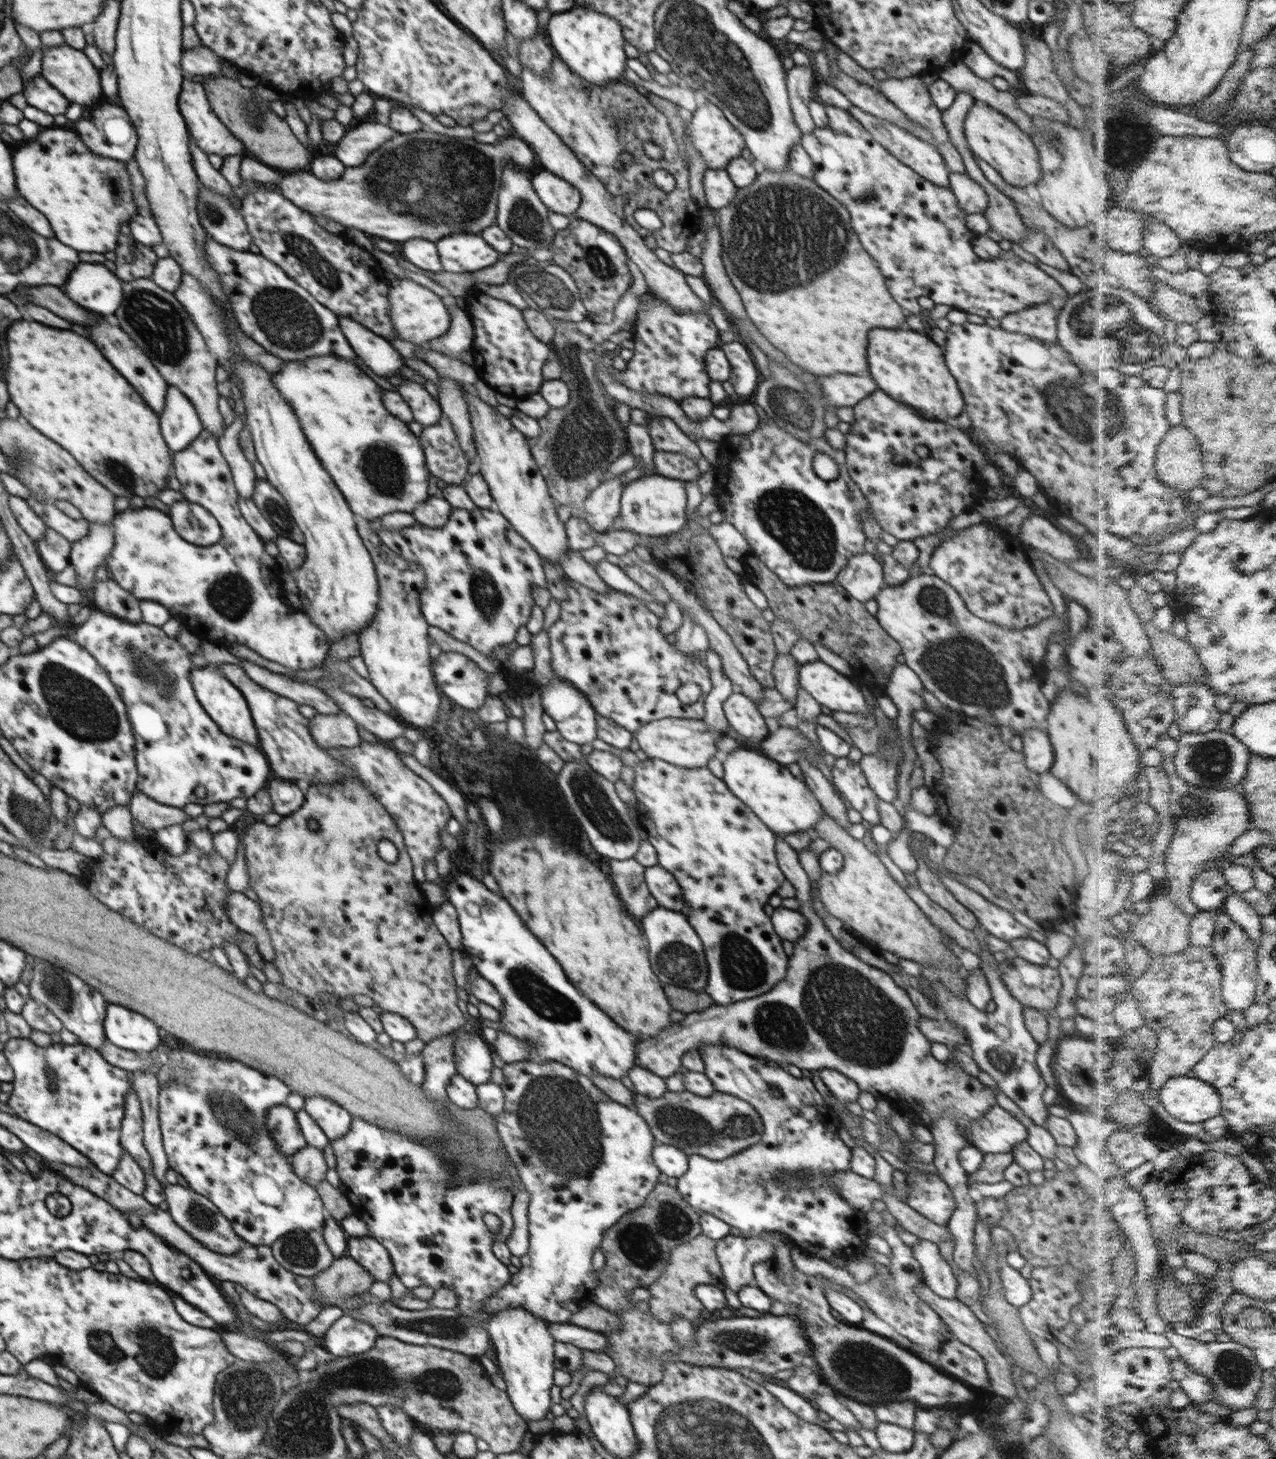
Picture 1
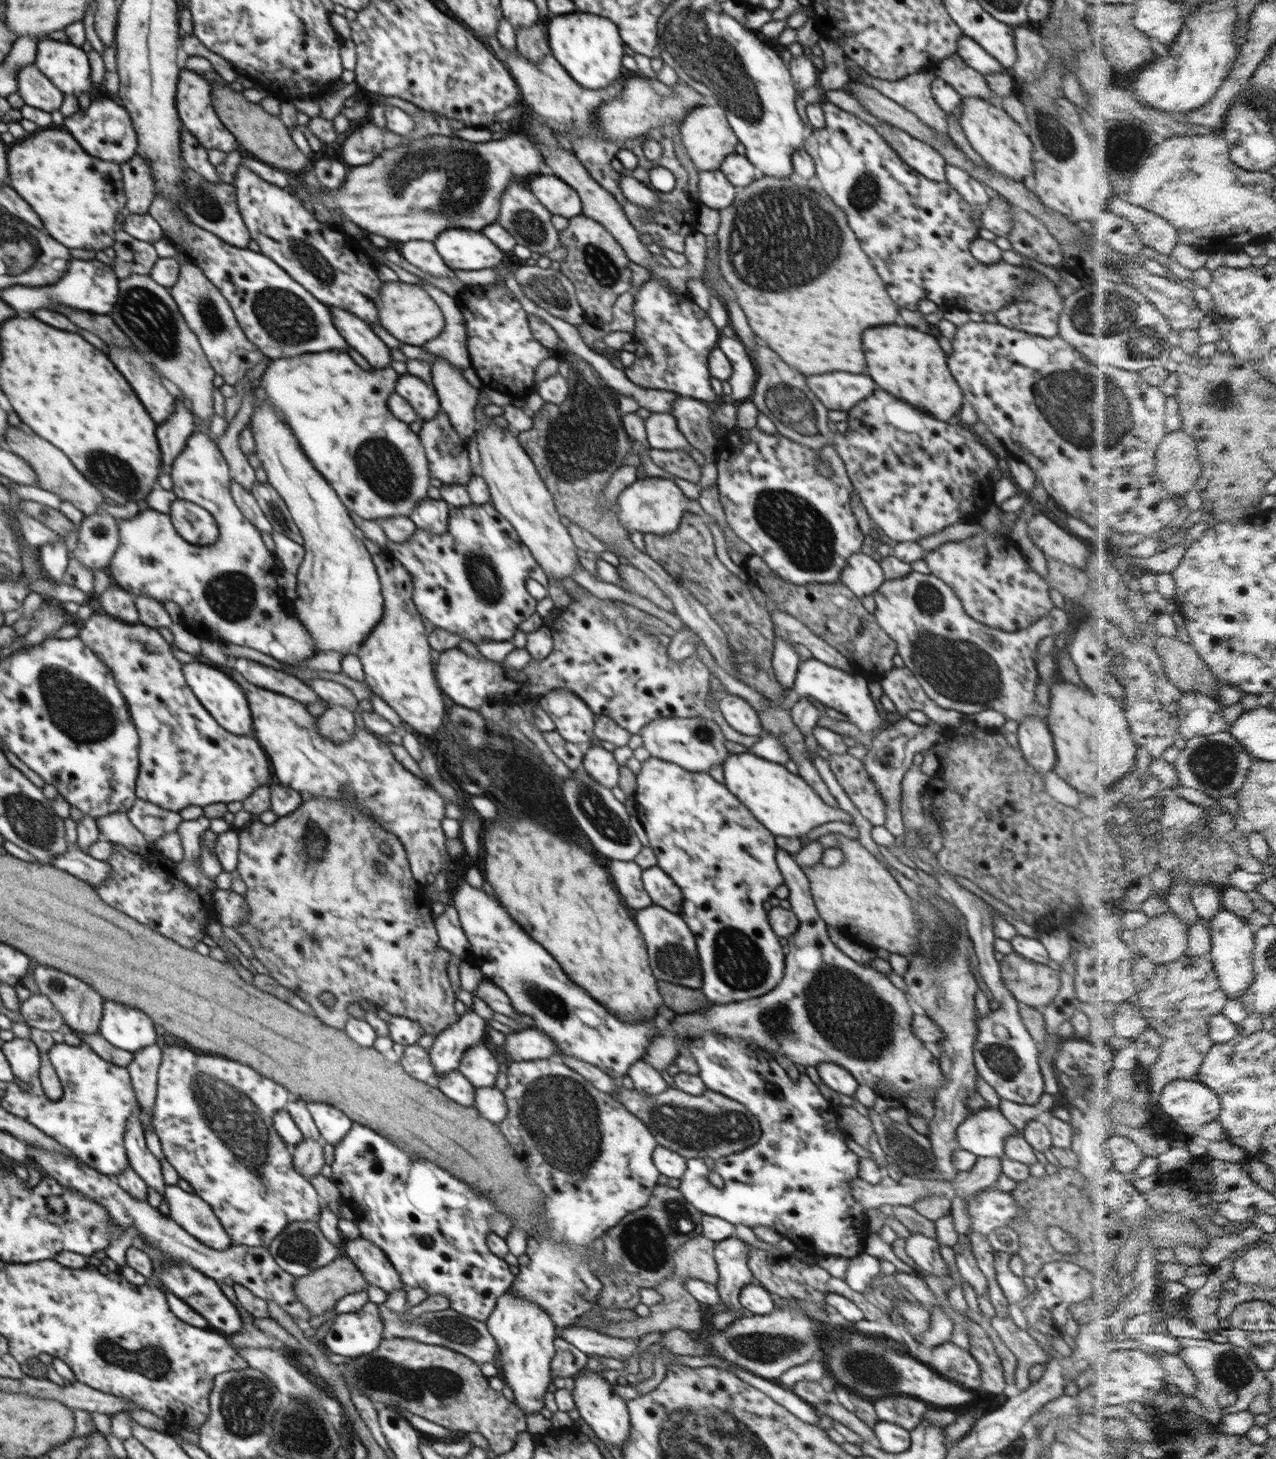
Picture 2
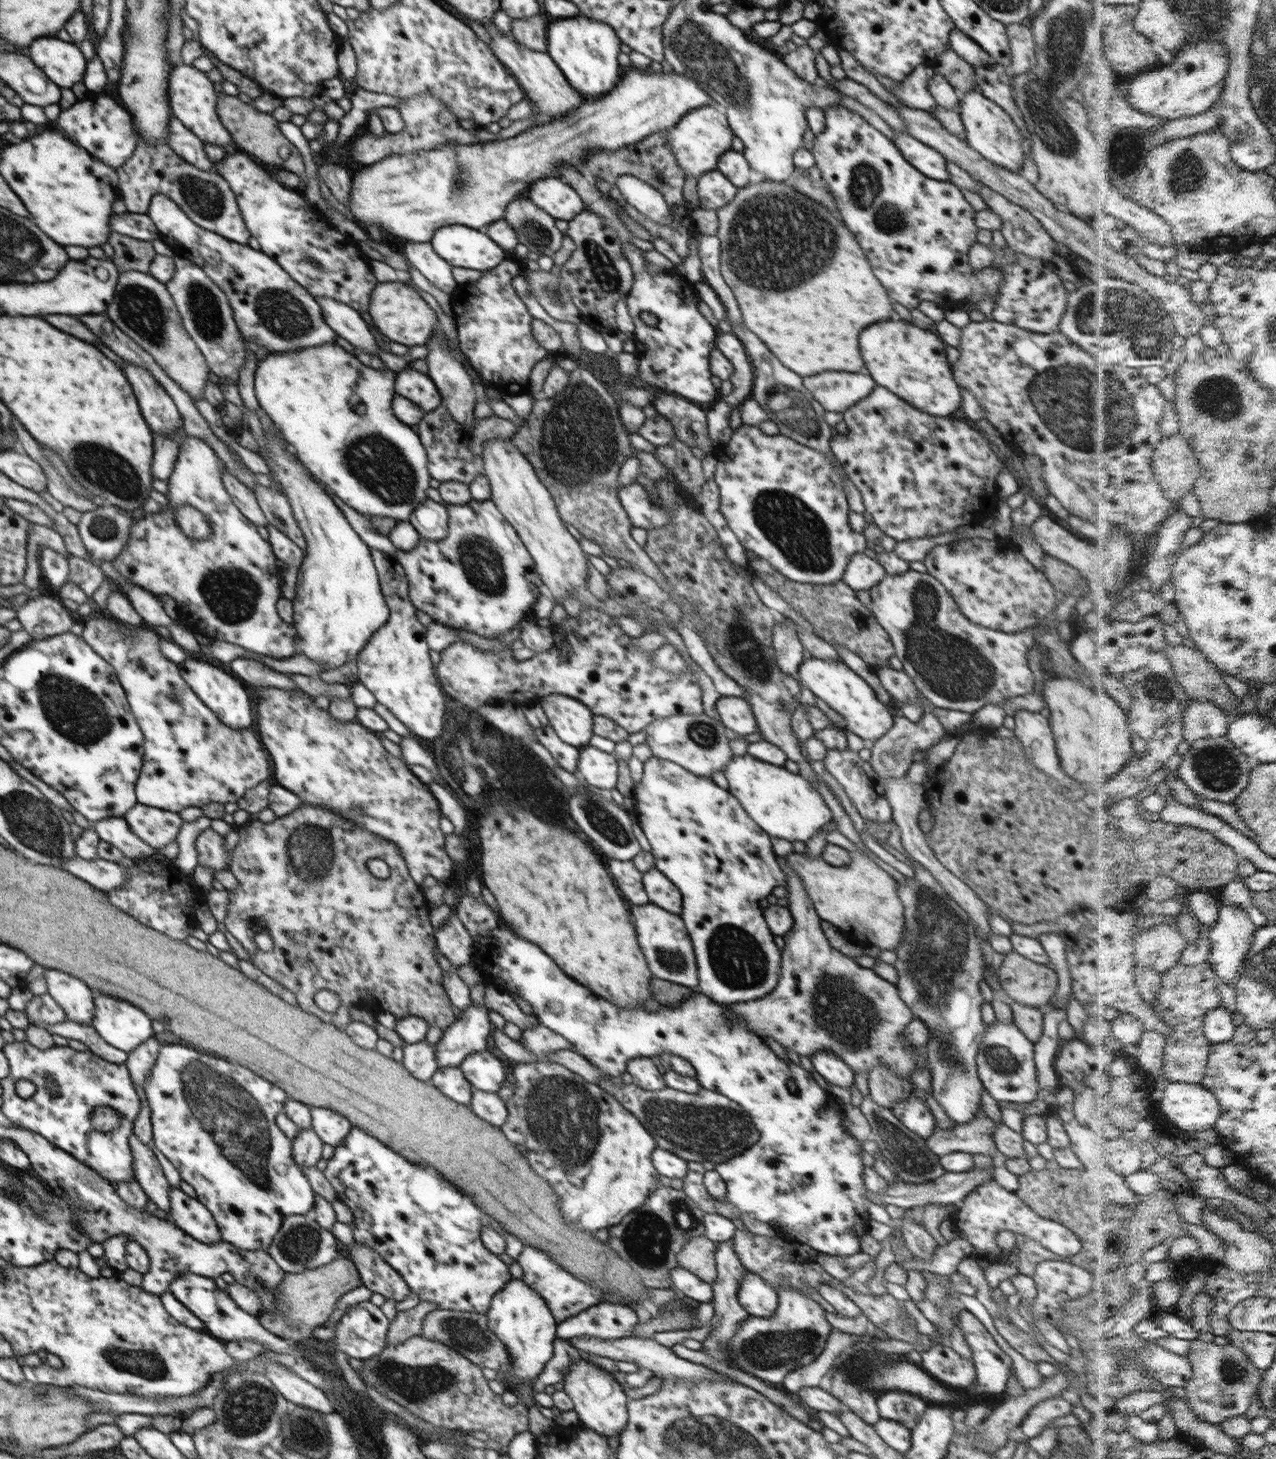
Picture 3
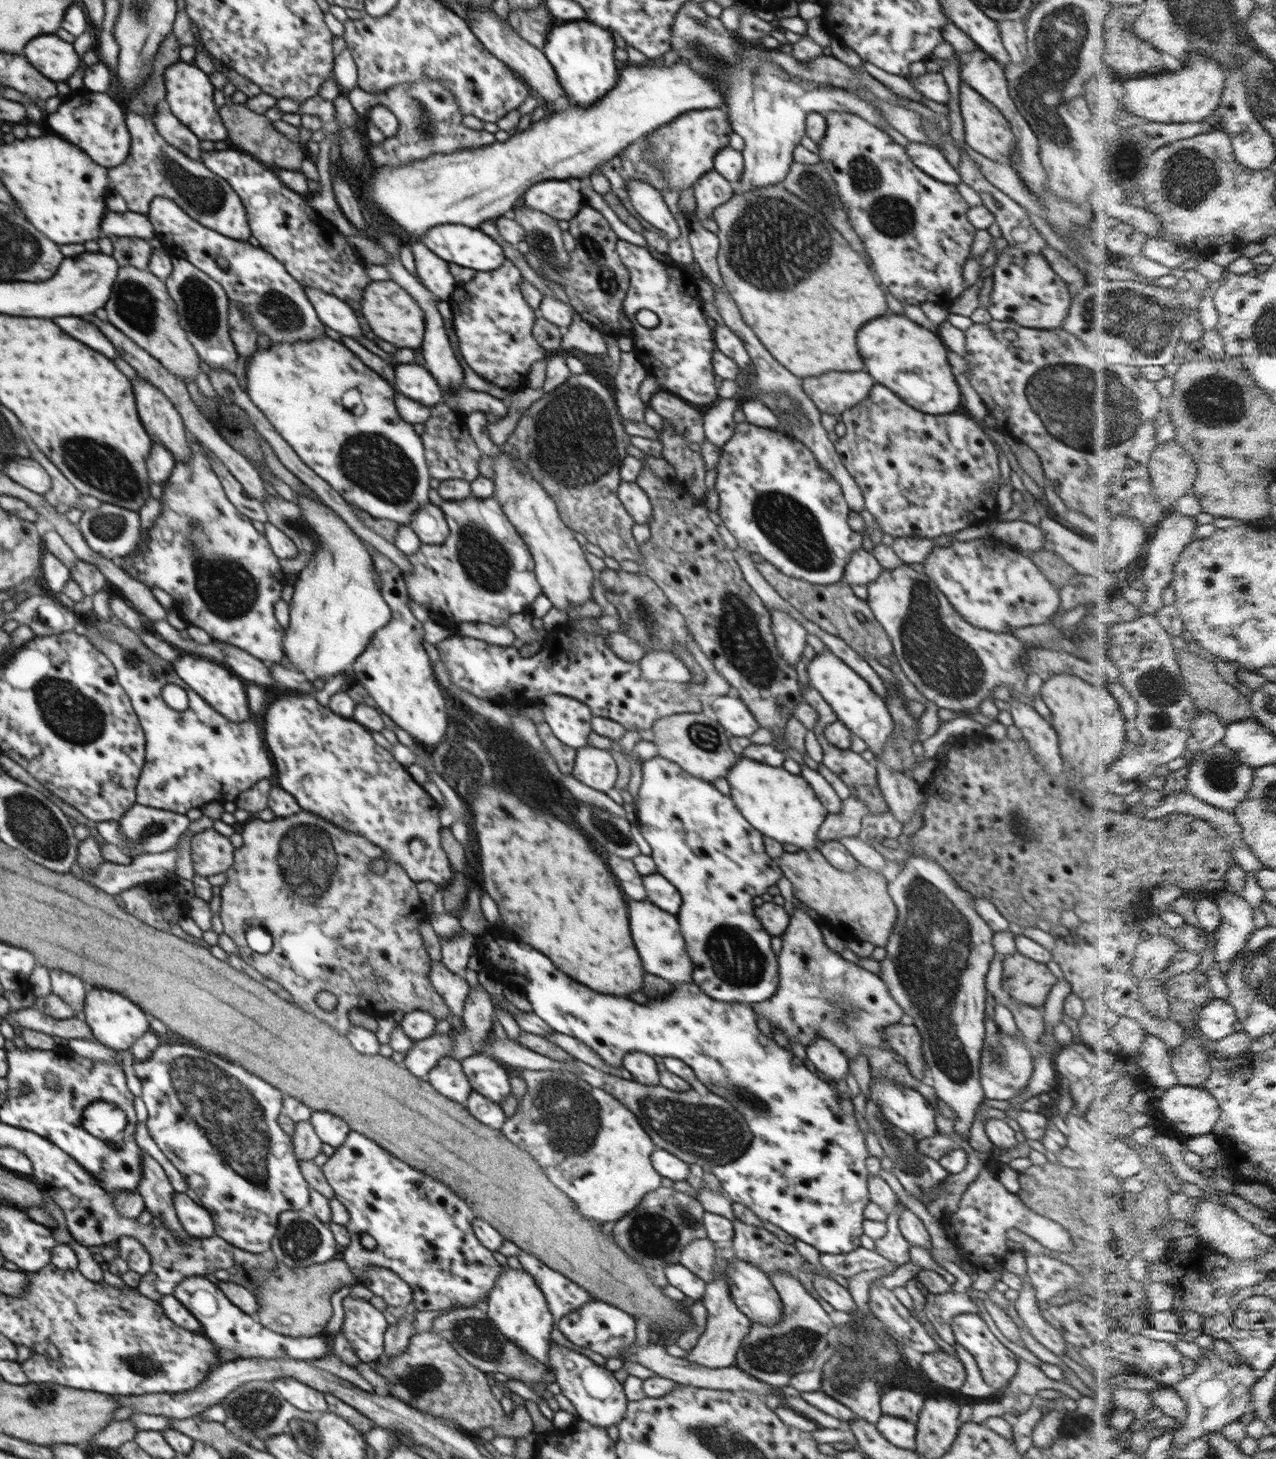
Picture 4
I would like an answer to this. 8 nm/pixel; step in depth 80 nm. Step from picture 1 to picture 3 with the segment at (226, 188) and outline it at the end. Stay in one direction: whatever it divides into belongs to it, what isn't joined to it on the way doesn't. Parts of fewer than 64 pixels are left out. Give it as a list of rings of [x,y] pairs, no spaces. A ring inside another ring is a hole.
[[[171,115],[169,124],[169,147],[186,163],[202,170],[210,171],[213,163],[207,158],[203,143],[181,120]]]

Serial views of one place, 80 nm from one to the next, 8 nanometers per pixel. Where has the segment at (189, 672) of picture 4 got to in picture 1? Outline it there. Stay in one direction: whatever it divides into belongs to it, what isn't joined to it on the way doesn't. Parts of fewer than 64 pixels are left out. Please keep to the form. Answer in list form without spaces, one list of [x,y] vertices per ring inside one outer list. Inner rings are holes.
[[[210,665],[207,668],[193,667],[190,680],[200,704],[224,734],[260,748],[259,736],[242,692]]]

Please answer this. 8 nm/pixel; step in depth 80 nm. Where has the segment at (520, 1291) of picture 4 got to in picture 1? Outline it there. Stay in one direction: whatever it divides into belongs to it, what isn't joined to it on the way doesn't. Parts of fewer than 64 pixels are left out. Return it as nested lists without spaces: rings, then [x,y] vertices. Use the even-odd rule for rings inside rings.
[[[505,1308],[497,1312],[486,1326],[496,1348],[500,1375],[506,1382],[506,1392],[513,1409],[528,1422],[542,1420],[551,1411],[550,1388],[554,1386],[554,1345],[556,1340],[549,1331],[549,1323],[523,1308]]]

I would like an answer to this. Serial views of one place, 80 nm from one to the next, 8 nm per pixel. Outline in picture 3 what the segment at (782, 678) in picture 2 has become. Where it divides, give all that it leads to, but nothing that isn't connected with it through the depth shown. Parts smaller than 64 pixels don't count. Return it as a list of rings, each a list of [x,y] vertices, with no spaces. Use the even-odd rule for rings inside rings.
[[[776,619],[773,628],[773,646],[778,668],[788,676],[797,676],[799,666],[805,661],[804,647],[797,636],[797,625],[790,619]]]

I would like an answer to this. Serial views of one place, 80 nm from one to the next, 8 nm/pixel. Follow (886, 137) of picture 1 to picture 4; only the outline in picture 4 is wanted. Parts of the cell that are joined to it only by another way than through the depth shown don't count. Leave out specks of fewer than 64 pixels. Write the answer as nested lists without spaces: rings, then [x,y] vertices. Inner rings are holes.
[[[910,141],[905,149],[910,161],[934,180],[955,186],[963,182],[960,174],[948,163],[945,152],[940,148]]]

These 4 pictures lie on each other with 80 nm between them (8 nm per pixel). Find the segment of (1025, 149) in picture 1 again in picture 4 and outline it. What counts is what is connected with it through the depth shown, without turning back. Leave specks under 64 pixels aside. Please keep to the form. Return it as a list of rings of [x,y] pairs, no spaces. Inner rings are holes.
[[[962,82],[960,84],[960,108],[965,130],[965,142],[989,160],[1008,163],[1011,166],[1010,155],[1016,146],[1015,136],[1011,124],[998,110],[998,107],[995,107],[994,104],[991,104],[986,98]]]

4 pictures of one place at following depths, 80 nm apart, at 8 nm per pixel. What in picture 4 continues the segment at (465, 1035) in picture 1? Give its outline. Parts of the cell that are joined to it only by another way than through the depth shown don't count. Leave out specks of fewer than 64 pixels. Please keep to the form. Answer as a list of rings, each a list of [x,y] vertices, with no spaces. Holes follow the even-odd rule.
[[[484,1054],[467,1057],[461,1064],[473,1090],[501,1106],[503,1098],[511,1090],[508,1072],[503,1066]]]

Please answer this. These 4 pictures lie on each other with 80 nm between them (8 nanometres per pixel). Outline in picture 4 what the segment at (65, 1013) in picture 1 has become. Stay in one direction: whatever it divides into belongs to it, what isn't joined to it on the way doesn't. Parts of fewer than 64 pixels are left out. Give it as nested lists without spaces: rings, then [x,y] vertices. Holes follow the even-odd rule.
[[[49,969],[50,983],[52,986],[52,994],[64,1000],[66,1005],[72,1007],[74,1016],[82,1018],[84,1016],[84,1000],[86,999],[86,986],[80,978],[62,972],[62,970]]]

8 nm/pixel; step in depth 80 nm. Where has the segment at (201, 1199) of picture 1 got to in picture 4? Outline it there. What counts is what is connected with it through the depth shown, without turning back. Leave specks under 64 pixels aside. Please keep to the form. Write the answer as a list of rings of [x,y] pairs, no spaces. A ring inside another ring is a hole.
[[[173,1191],[174,1208],[183,1229],[197,1239],[215,1235],[215,1224],[210,1213],[197,1205],[186,1193]]]

